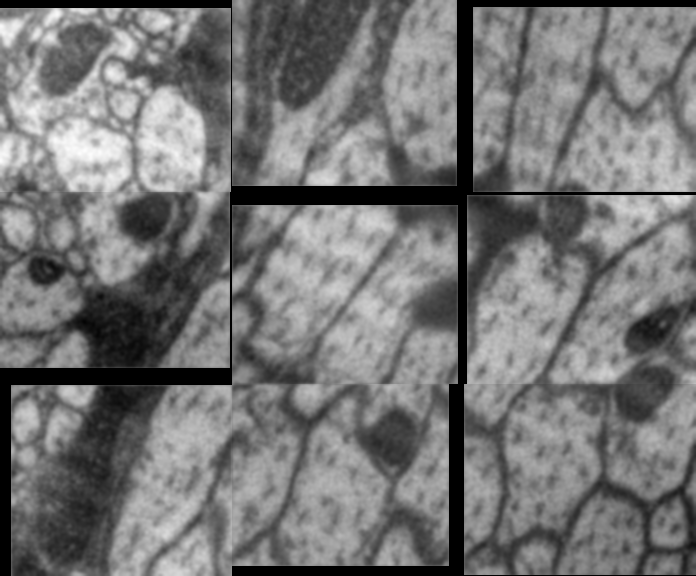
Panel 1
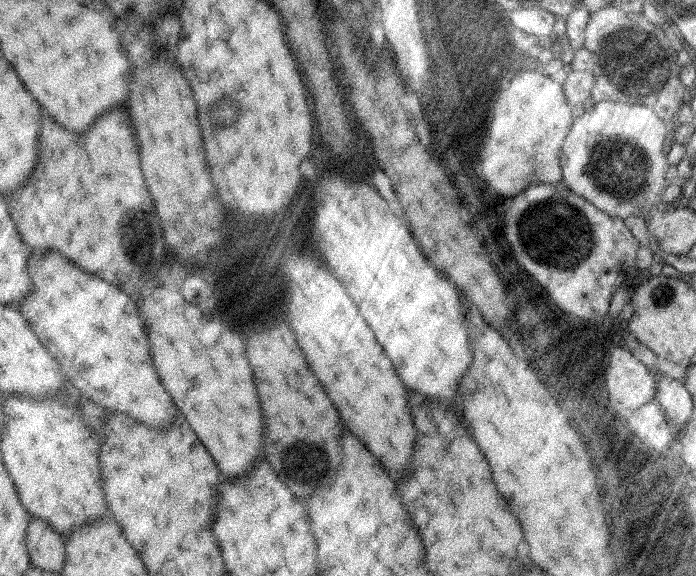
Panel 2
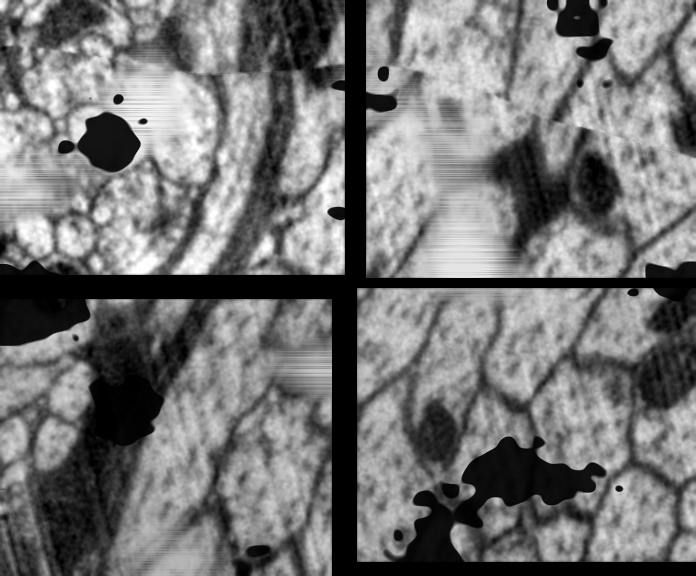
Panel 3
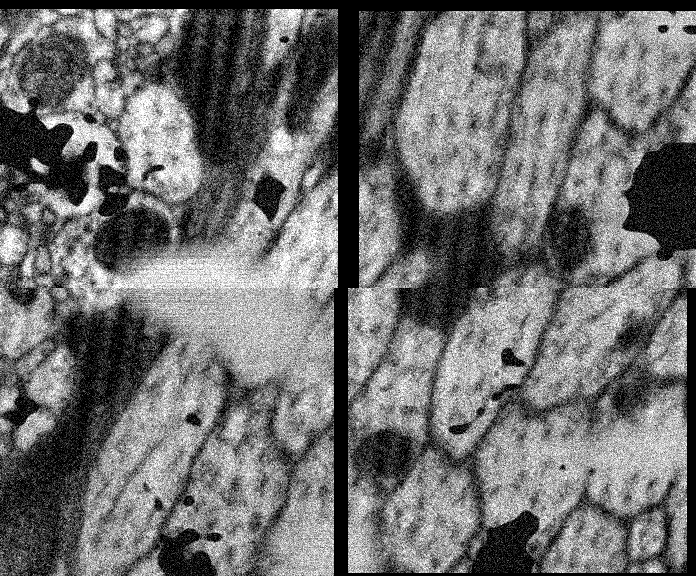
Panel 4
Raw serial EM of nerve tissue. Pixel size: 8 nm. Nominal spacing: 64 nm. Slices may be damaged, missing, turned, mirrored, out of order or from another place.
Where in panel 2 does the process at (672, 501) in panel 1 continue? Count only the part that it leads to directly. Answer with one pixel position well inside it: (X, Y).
(46, 548)

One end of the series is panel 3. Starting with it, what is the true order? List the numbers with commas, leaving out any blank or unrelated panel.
3, 1, 4, 2

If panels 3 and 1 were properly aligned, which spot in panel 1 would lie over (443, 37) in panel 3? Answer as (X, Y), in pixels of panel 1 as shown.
(434, 44)

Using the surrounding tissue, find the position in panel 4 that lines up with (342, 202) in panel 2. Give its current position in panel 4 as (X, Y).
(363, 213)

